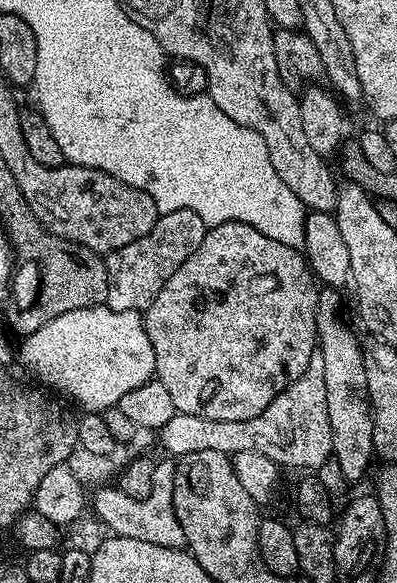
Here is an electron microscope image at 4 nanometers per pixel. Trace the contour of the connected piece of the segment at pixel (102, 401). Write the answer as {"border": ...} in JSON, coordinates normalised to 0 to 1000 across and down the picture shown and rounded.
{"border":[[[267,523],[174,533],[60,580],[55,592],[48,609],[55,609],[71,630],[108,655],[184,684],[217,707],[262,708],[297,696],[310,678],[383,652],[393,642],[388,597],[380,595],[363,545],[350,533],[295,535]]]}

